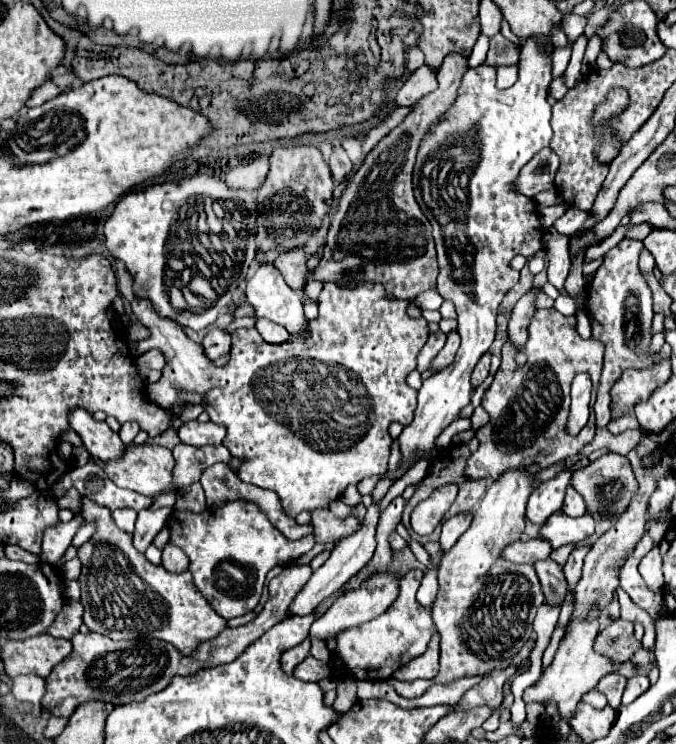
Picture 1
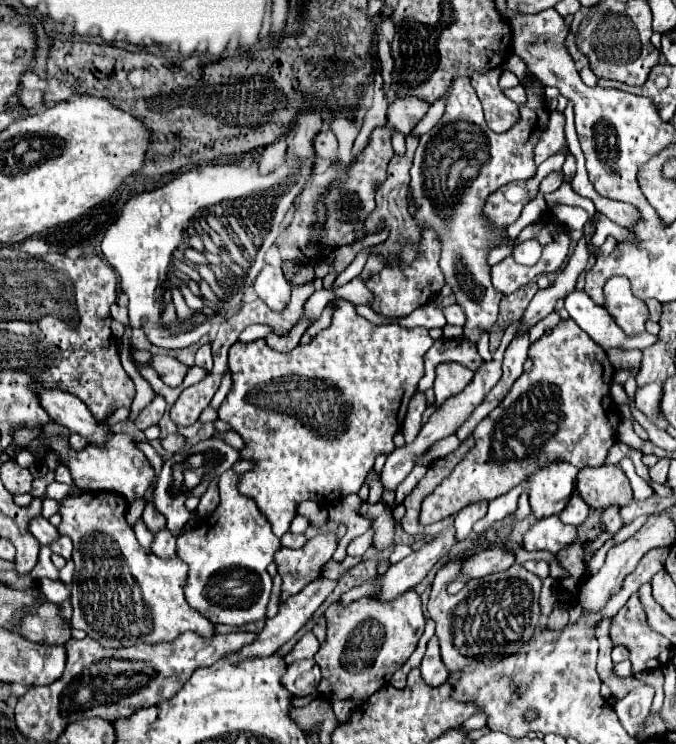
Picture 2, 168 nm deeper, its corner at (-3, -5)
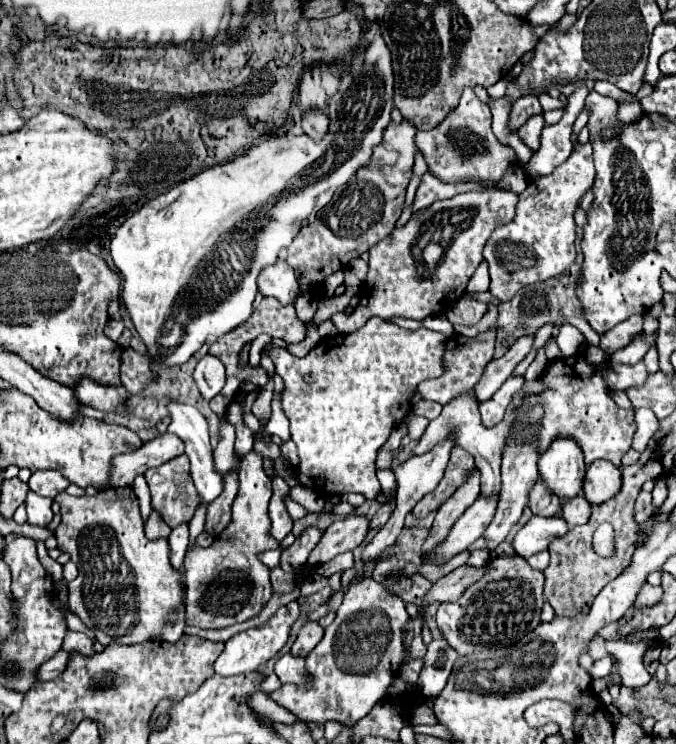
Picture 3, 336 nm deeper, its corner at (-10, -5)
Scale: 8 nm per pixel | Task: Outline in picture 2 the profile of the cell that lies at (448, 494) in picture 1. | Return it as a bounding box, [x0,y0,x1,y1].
[421,318,621,522]

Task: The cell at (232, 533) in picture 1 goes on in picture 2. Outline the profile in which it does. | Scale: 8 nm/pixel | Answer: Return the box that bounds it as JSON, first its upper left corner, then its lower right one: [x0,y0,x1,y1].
[177,470,279,626]

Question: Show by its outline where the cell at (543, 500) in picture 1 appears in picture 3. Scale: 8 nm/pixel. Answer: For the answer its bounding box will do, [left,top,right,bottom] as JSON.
[538,438,584,502]

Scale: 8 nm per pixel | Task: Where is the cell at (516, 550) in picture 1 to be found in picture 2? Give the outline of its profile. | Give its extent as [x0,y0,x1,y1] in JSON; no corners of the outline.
[447,548,515,594]

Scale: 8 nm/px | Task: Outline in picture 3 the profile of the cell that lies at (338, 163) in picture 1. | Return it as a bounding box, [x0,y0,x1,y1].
[302,110,330,140]

